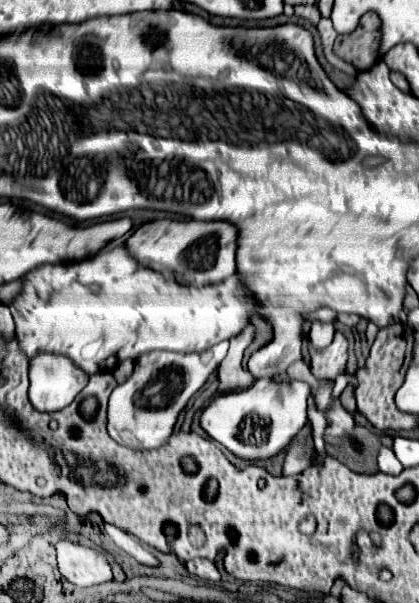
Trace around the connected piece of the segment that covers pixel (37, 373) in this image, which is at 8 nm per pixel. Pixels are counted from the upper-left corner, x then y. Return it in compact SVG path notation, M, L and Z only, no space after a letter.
M40 352L40 356L34 356L30 360L28 378L30 378L28 398L32 406L40 412L56 412L66 408L88 384L88 374L84 374L82 368L78 368L72 360L68 360L68 356L54 356L50 352Z

